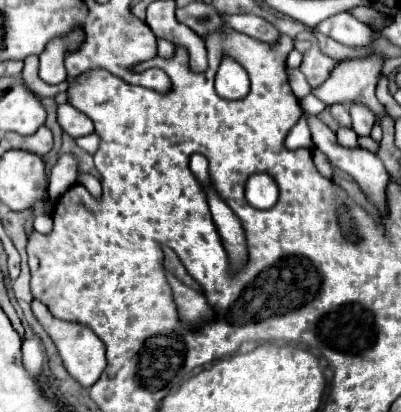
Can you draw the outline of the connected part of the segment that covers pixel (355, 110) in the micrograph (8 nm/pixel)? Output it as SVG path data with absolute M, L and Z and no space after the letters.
M350 104L350 114L352 114L352 128L358 136L370 136L372 126L376 124L376 114L364 106L364 104Z

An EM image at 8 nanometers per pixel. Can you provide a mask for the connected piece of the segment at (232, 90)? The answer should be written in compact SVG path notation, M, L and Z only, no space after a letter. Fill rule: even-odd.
M224 56L220 70L216 74L216 92L226 100L244 98L250 90L248 72L230 56Z

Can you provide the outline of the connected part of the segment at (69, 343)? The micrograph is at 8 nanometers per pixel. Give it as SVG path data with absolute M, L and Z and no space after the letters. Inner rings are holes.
M32 300L32 310L38 316L38 320L44 324L44 330L52 336L52 340L54 340L54 344L58 348L58 354L64 360L66 370L84 388L90 388L92 384L96 384L98 378L100 378L100 374L106 368L106 346L104 346L104 342L88 326L80 326L80 324L74 324L74 322L64 322L64 320L52 318L50 312L48 312L48 308L40 300Z

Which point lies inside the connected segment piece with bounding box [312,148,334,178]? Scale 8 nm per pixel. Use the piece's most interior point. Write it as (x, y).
(320, 160)

